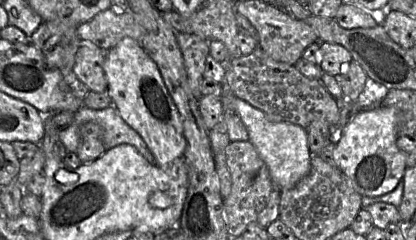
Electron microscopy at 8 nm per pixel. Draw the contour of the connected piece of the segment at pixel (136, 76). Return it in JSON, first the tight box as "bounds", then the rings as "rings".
{"bounds":[103,37,187,167],"rings":[[[130,37],[123,38],[114,47],[105,51],[103,68],[112,105],[144,140],[155,157],[156,165],[168,167],[175,159],[184,156],[187,141],[179,113],[158,66],[140,42]]]}

